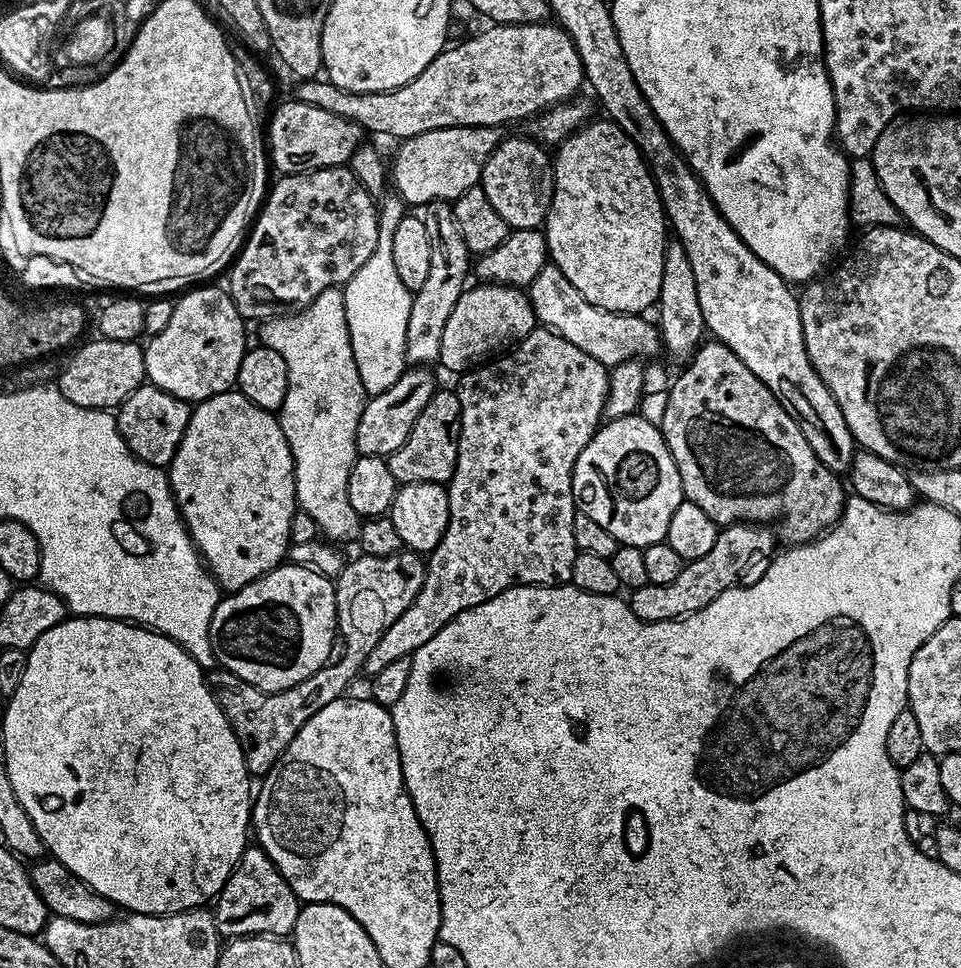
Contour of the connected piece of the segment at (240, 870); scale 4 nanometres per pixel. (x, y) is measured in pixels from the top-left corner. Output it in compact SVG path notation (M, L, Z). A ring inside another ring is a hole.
M259 846L244 849L236 869L230 874L226 886L222 886L214 901L214 919L221 937L237 936L278 936L287 937L298 922L302 907L300 901L290 890L286 878L274 866ZM216 907L216 908L215 908Z

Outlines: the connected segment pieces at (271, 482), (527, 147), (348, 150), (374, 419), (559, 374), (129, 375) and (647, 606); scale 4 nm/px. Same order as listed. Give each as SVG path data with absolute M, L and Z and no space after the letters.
M239 390L219 392L199 401L166 471L184 525L208 571L225 593L236 592L285 563L290 552L290 518L298 510L296 463L286 434L282 434L282 426L273 413L250 402Z
M525 136L501 139L480 175L479 185L509 229L540 228L548 218L548 207L552 201L553 157L549 153L547 156L544 153L547 151L535 139Z
M295 98L279 104L275 105L271 113L272 125L268 128L268 144L272 147L270 164L275 171L277 168L277 173L291 174L305 169L338 168L351 161L362 143L362 129L358 125L338 118L338 114L330 114L330 110L310 106Z
M412 366L404 371L382 394L371 397L365 403L362 410L362 418L358 422L358 434L356 435L356 451L362 456L383 456L387 458L391 452L398 450L402 442L412 429L412 423L422 414L422 406L430 402L430 398L438 391L436 376L433 369L428 366Z
M536 326L528 336L516 342L511 350L505 351L479 366L469 367L459 377L461 380L458 395L462 406L462 418L460 419L458 458L452 479L446 485L450 498L450 522L446 522L446 534L442 534L442 542L438 542L438 546L427 557L422 590L416 595L412 605L406 610L402 610L402 618L398 618L398 622L394 622L394 626L390 626L390 630L386 630L386 634L382 634L378 646L374 646L374 650L370 650L362 669L365 677L371 678L374 674L378 674L378 670L390 666L390 662L398 662L398 658L411 657L422 646L426 646L426 642L430 642L430 638L434 638L434 634L438 634L438 630L442 630L442 626L446 626L446 622L450 622L458 614L462 614L462 610L470 610L490 598L502 594L508 588L515 588L517 584L555 586L571 581L574 558L577 554L574 542L574 518L578 511L576 499L572 493L572 471L576 465L578 454L582 454L582 450L602 423L604 403L608 397L608 373L609 369L605 368L602 362L598 362L598 358L590 358L590 354L586 354L586 350L578 350L578 346L574 346L574 342L566 342L566 338L562 338L550 328Z
M95 339L89 344L81 343L71 353L68 365L59 369L58 387L61 394L78 406L116 410L135 388L145 383L144 348L134 340Z
M741 522L721 527L718 538L714 542L714 550L710 550L710 554L697 560L687 561L682 574L678 574L678 578L674 578L674 582L666 586L654 586L648 583L641 588L631 589L627 597L628 605L638 618L651 624L680 620L683 616L689 616L710 606L710 602L714 602L718 594L722 594L728 588L735 588L741 583L740 575L755 560L763 561L773 555L772 547L778 544L778 536L773 529L771 532L768 528L771 527L760 522Z

